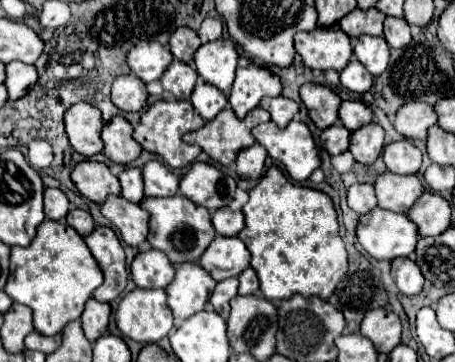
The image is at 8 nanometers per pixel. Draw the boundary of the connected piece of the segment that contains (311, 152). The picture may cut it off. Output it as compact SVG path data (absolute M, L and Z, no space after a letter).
M273 121L269 123L261 123L253 129L253 137L267 149L267 153L281 161L289 175L295 179L295 181L305 181L309 179L309 175L319 167L319 153L317 153L317 147L315 147L315 141L313 141L313 135L309 131L309 127L301 121L291 121L285 129L279 129Z

